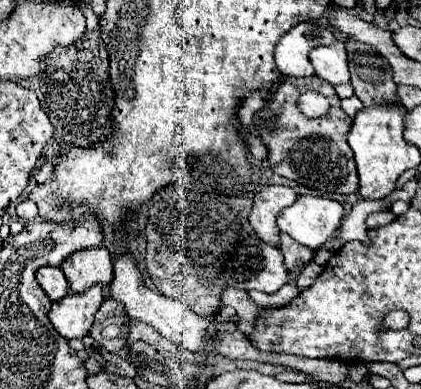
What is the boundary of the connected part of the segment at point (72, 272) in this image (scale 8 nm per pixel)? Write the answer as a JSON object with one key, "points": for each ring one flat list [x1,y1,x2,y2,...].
{"points":[[90,248,72,254,66,262,62,262,62,272,70,282,70,292,86,292,86,288,94,284,108,284,114,278,114,266,106,248]]}

